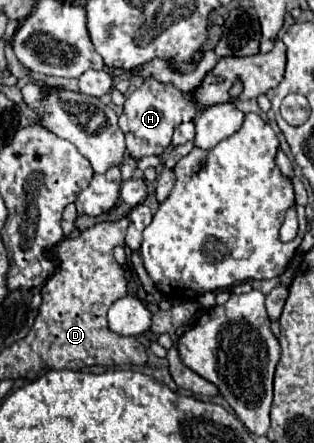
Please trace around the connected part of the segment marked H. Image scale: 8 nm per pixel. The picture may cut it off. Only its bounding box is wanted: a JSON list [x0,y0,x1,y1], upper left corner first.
[119,79,195,159]

